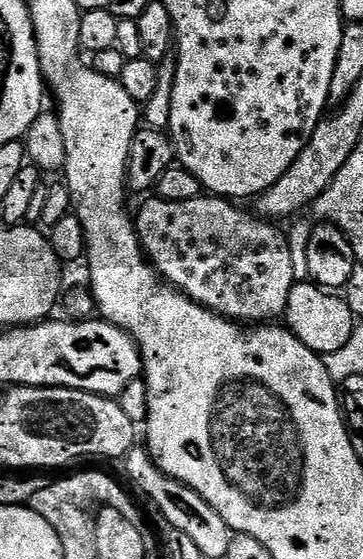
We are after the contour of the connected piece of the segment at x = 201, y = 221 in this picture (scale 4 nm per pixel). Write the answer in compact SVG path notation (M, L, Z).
M149 197L141 207L141 212L135 215L135 226L137 228L137 237L141 241L141 250L145 252L148 260L153 265L154 271L161 276L162 280L168 286L178 290L182 295L199 303L208 311L214 311L217 315L223 315L230 321L236 321L242 325L265 325L270 321L277 321L282 318L287 309L287 297L291 293L295 282L295 269L293 268L293 258L289 248L289 240L286 232L280 231L280 226L258 217L256 214L248 215L245 211L240 211L236 202L230 201L224 197L202 197L195 201L163 201L156 197Z

